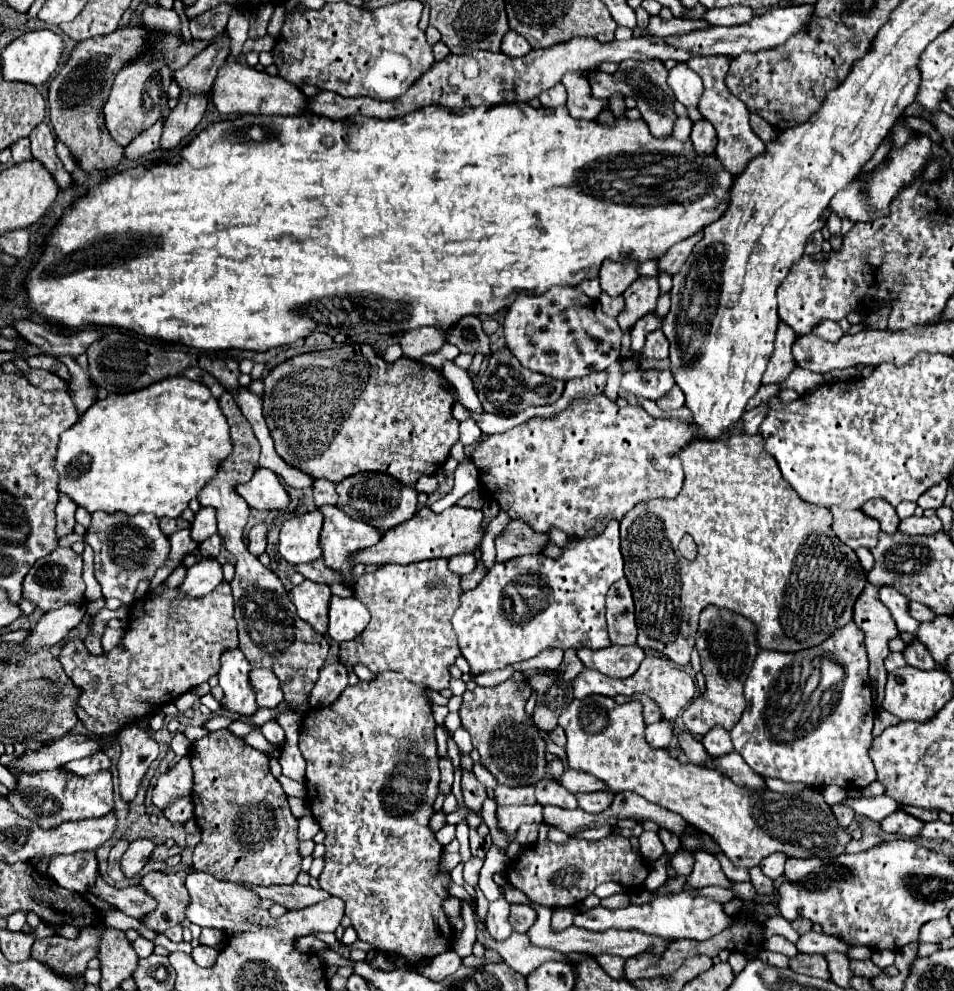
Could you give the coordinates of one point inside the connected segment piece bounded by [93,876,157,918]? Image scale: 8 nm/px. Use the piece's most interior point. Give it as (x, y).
(135, 901)

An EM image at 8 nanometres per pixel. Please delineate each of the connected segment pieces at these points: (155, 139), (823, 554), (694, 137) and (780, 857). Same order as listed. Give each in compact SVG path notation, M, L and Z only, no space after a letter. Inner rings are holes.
M157 120L157 124L153 124L153 128L141 132L127 148L125 148L125 158L129 160L137 160L141 156L147 156L149 152L159 148L159 138L161 138L161 128L163 128L163 120Z
M733 434L733 436L721 438L721 440L693 440L687 448L681 450L679 458L681 458L683 470L685 470L685 484L683 484L683 490L679 492L679 496L673 500L651 500L647 504L639 504L631 512L627 512L625 518L621 520L621 552L623 552L623 560L625 560L625 578L629 580L629 586L633 592L633 602L635 602L639 648L659 650L667 658L671 658L675 664L687 666L689 658L691 658L691 650L695 646L699 614L709 604L717 606L717 608L731 610L735 614L745 616L747 620L751 620L757 628L759 648L761 650L775 650L775 652L799 652L805 648L813 648L813 646L825 642L835 630L843 628L845 624L849 624L853 620L853 606L867 584L867 574L861 568L855 552L833 534L831 512L827 508L821 508L815 504L805 504L803 500L797 500L797 494L789 488L789 484L785 484L785 478L781 476L781 470L777 468L777 462L773 460L773 456L769 456L765 452L765 444L761 444L761 434L755 434L755 436ZM685 534L691 534L695 538L697 548L699 548L697 558L693 562L685 560L679 552L679 540Z
M707 120L695 122L693 130L691 130L691 142L693 142L697 152L701 152L701 154L713 154L715 146L717 146L715 128Z
M771 854L771 856L767 856L767 858L761 860L759 868L761 868L761 872L763 872L765 876L769 876L769 878L775 880L775 878L779 878L779 876L783 874L785 860L787 860L785 854Z

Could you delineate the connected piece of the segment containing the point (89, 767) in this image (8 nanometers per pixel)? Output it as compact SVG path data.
M97 752L89 758L81 758L81 760L73 760L65 766L61 766L61 770L69 772L69 774L75 774L75 776L89 776L89 774L95 774L99 770L107 770L109 768L109 758L105 752Z

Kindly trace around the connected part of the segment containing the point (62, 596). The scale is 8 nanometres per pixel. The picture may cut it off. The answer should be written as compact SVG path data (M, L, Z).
M57 548L49 556L37 560L33 568L27 572L23 580L23 598L35 602L43 612L57 610L69 604L69 600L83 598L85 582L81 578L81 568L83 568L83 560L79 554L75 554L71 548Z

